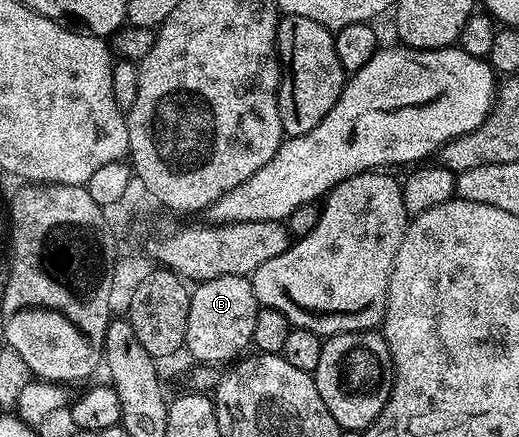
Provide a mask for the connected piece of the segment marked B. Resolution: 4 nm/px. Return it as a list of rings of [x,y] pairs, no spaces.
[[[223,276],[201,280],[191,289],[191,294],[184,347],[193,361],[204,366],[221,366],[227,360],[243,357],[252,344],[254,322],[261,310],[254,298],[251,279],[247,276]]]

